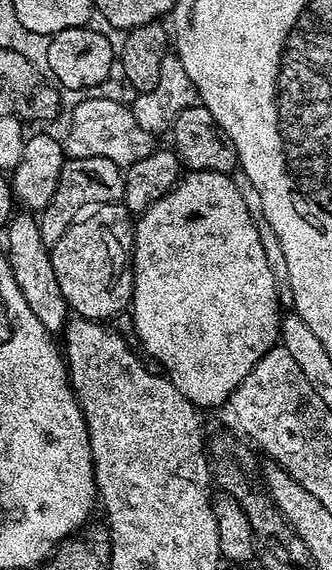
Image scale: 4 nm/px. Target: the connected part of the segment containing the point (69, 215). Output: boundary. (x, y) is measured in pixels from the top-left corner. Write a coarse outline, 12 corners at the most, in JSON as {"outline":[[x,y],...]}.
{"outline":[[70,157],[37,226],[63,239],[86,207],[120,202],[122,166]]}

